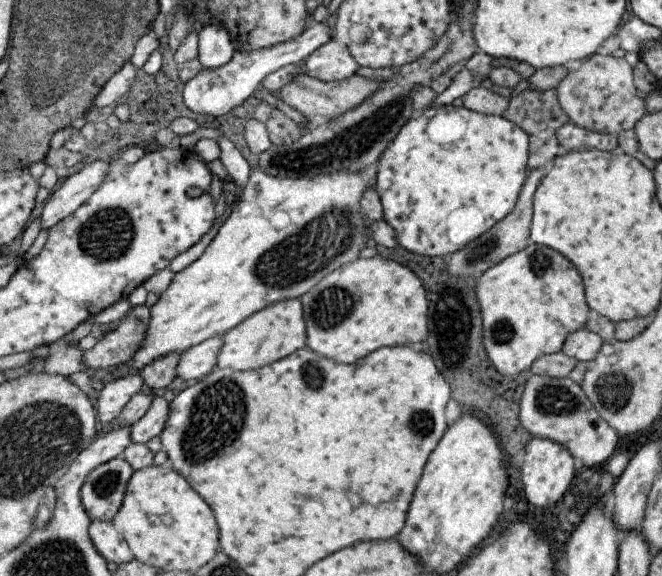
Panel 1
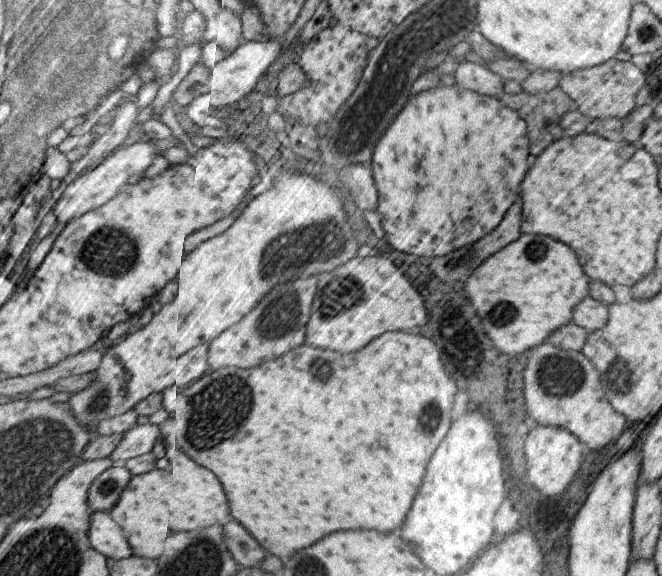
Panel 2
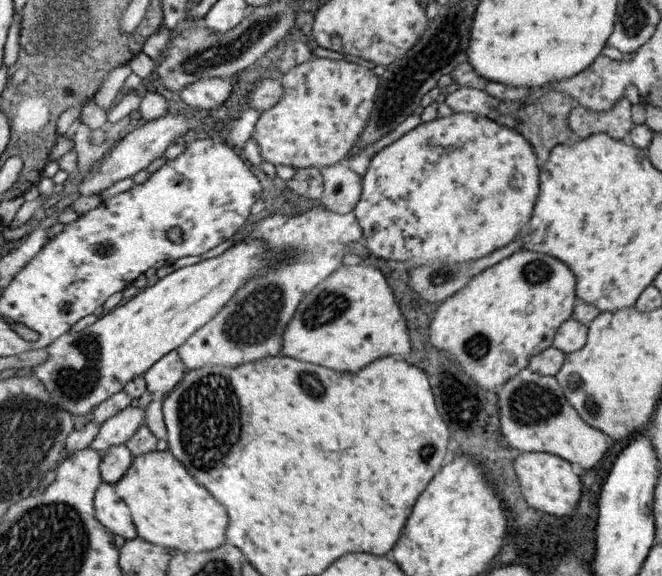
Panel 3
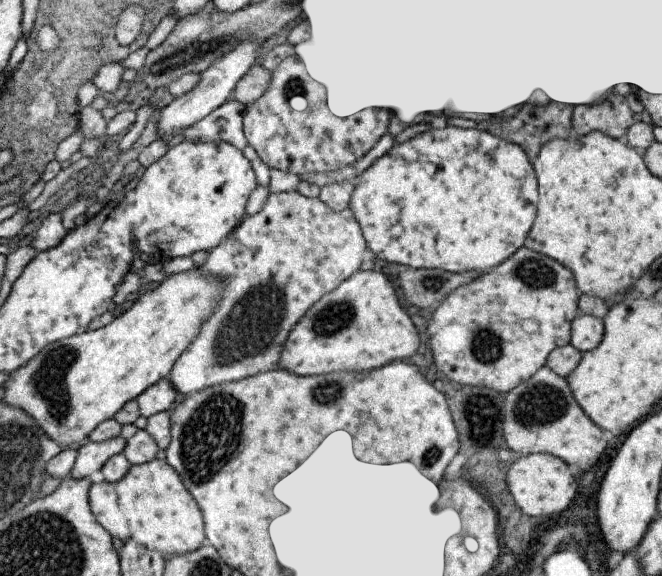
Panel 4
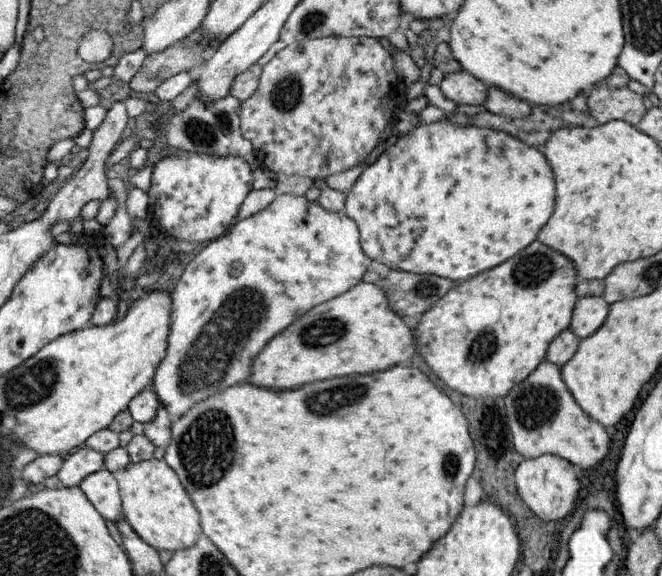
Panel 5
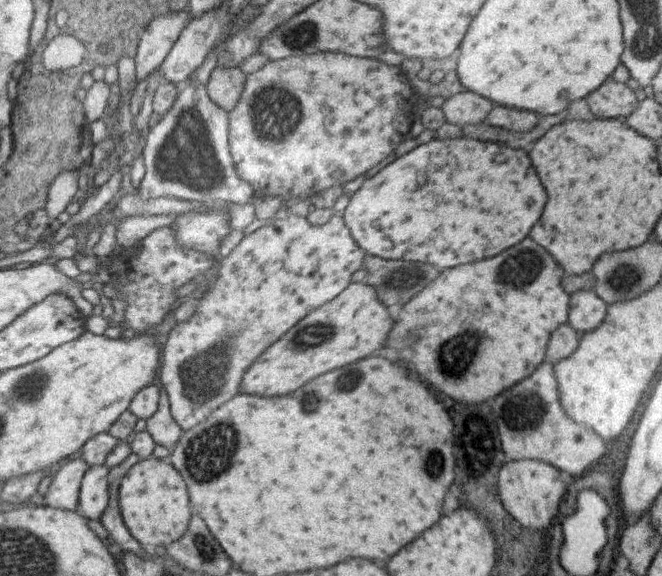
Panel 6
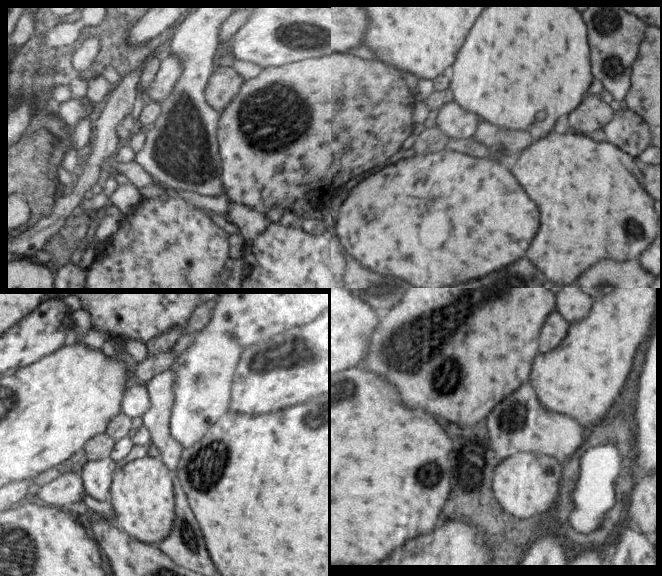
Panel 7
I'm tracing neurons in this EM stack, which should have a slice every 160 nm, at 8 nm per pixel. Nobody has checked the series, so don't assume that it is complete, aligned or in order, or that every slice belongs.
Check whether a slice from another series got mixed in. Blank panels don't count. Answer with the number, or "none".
none

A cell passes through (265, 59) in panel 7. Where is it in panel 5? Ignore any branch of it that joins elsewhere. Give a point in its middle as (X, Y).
(354, 3)

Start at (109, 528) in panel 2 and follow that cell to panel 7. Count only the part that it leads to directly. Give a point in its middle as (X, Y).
(96, 477)

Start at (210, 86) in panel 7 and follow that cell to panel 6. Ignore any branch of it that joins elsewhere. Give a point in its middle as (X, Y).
(225, 87)

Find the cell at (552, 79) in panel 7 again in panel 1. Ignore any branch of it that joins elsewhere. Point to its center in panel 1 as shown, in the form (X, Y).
(552, 1)

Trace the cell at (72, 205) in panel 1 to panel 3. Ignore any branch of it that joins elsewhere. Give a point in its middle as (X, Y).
(143, 145)

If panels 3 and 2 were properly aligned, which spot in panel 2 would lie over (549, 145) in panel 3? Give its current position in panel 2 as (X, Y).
(543, 137)

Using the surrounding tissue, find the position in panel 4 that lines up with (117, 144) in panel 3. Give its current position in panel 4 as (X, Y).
(121, 134)

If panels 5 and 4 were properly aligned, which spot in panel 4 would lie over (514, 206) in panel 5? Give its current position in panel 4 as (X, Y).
(505, 211)

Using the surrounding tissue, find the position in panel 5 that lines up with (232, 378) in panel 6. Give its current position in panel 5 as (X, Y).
(223, 375)

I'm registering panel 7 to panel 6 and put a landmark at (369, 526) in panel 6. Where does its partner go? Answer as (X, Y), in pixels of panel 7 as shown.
(355, 528)

